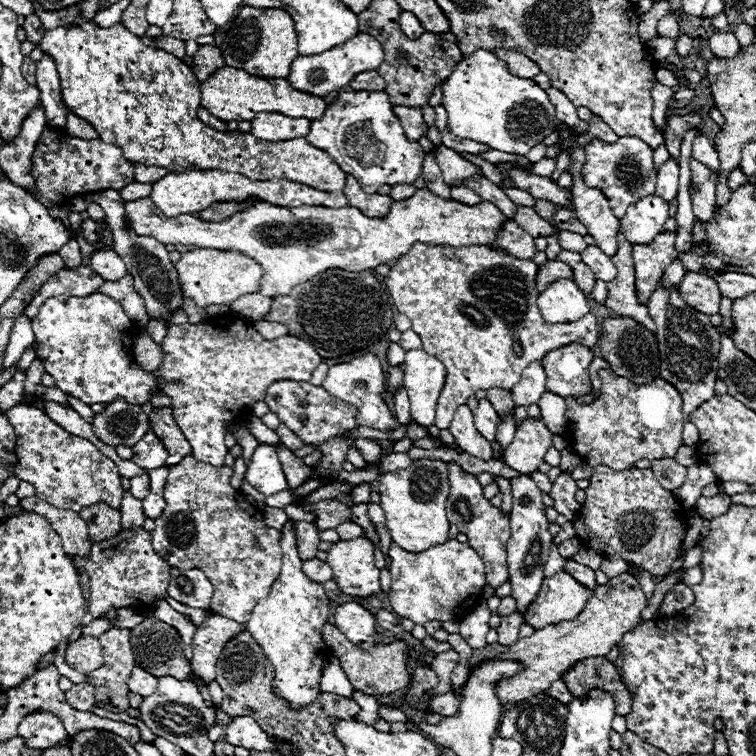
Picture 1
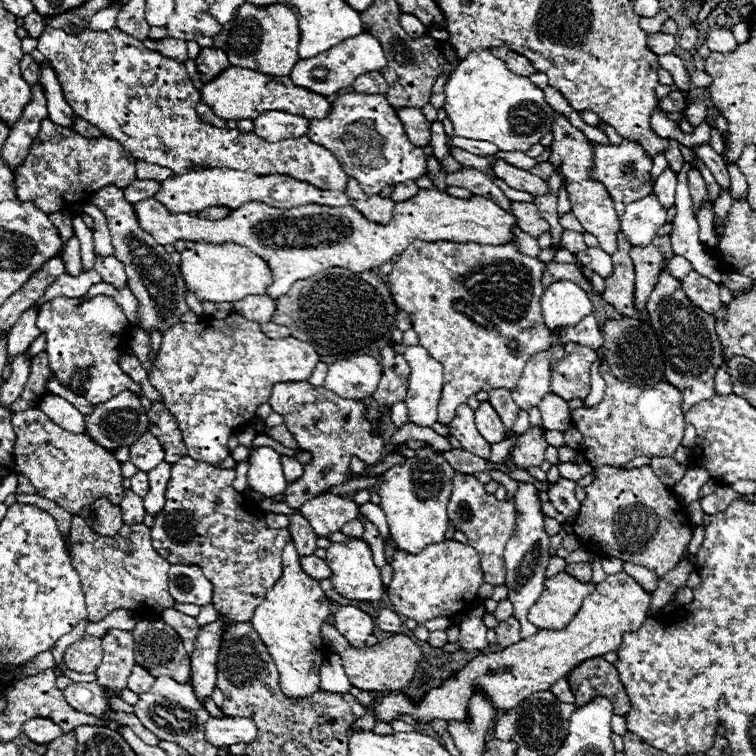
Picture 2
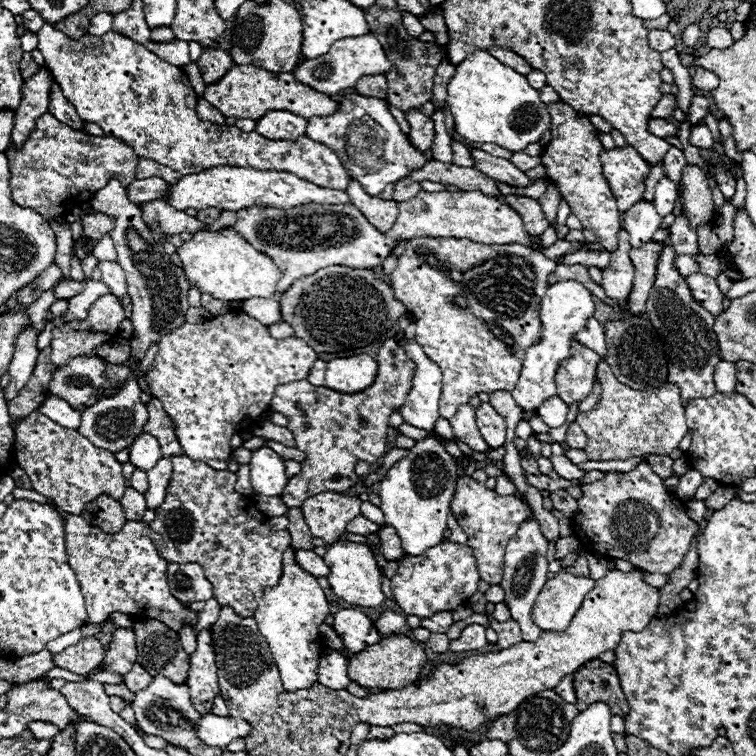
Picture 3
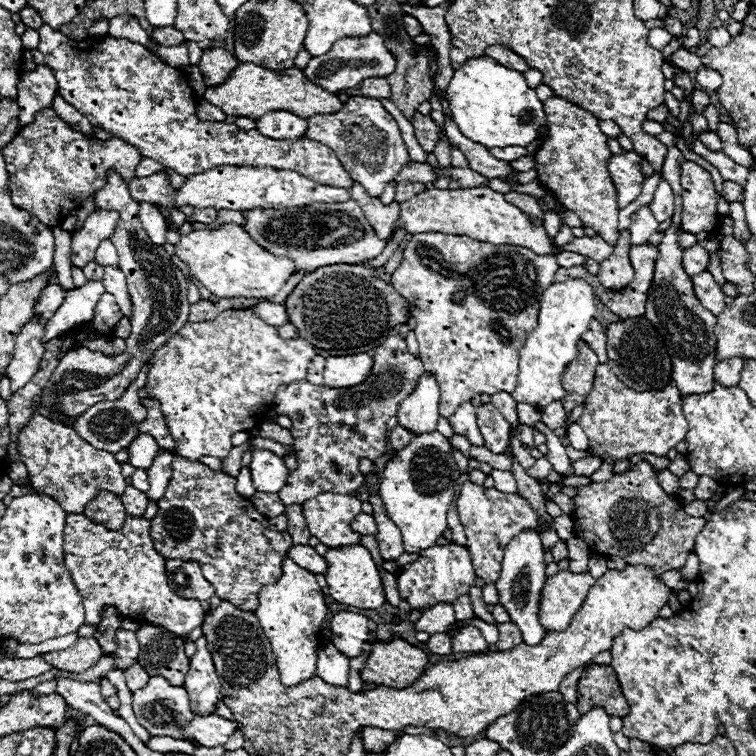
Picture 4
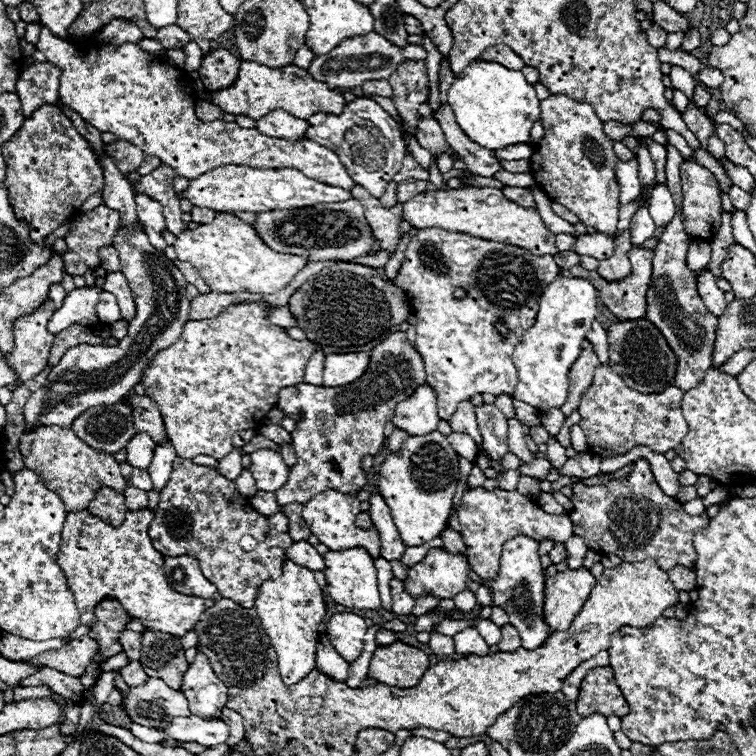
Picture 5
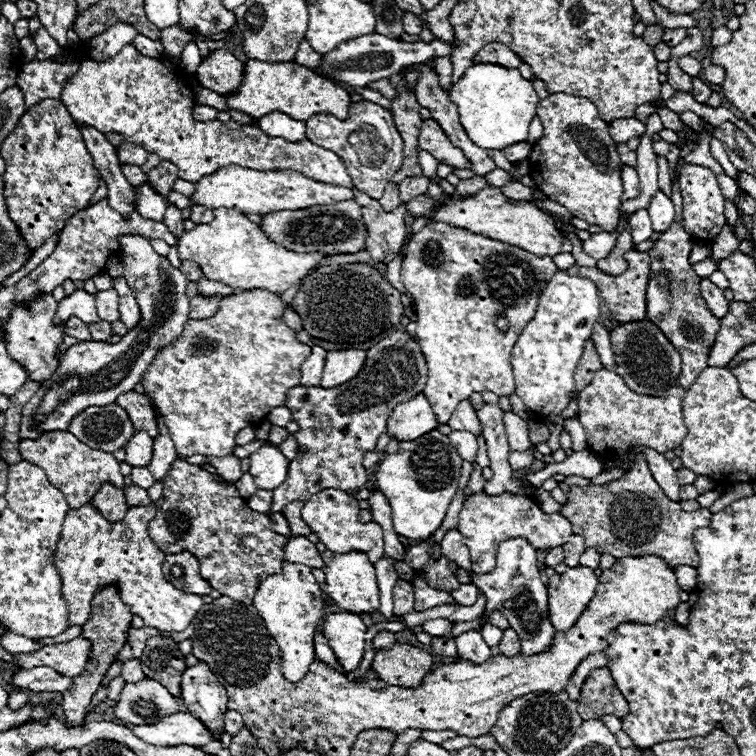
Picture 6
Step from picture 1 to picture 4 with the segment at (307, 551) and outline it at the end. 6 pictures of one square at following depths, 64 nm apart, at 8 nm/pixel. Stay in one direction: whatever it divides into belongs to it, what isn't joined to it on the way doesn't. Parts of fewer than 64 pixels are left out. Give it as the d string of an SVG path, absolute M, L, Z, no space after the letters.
M300 504L286 506L284 514L288 518L288 534L292 536L292 542L294 544L308 544L310 532L308 532L304 516L302 516L302 506Z

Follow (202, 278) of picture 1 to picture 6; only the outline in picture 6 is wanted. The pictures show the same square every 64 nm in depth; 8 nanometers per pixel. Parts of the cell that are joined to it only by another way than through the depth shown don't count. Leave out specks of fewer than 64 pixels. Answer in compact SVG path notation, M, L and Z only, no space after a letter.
M230 208L214 210L214 220L210 224L188 230L178 238L176 246L180 260L196 262L208 280L222 282L234 290L264 288L270 292L284 292L322 260L322 254L298 254L270 242L258 224Z

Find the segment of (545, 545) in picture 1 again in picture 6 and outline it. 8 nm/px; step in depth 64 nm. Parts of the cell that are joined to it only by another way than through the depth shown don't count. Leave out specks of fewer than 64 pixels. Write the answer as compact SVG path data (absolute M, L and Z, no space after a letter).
M510 538L498 548L498 562L492 574L468 572L472 582L486 594L486 614L500 610L506 614L510 626L516 630L522 642L524 654L538 654L550 648L556 634L548 620L548 590L540 580L540 568L536 562L536 548L524 538Z

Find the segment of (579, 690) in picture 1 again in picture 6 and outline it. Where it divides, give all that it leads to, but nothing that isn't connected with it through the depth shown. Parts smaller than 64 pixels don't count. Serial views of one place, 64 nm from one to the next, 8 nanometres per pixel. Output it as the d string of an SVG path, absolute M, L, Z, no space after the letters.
M608 668L592 670L592 674L586 678L582 694L578 698L578 710L584 720L600 718L604 714L624 718L628 714L628 702L616 688Z

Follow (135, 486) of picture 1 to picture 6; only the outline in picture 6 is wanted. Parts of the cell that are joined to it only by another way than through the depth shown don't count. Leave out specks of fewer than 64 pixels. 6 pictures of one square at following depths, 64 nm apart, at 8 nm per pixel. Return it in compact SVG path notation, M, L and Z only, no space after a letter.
M132 468L130 478L132 478L134 486L140 486L144 490L148 490L154 484L154 478L152 478L152 474L150 474L148 468Z

